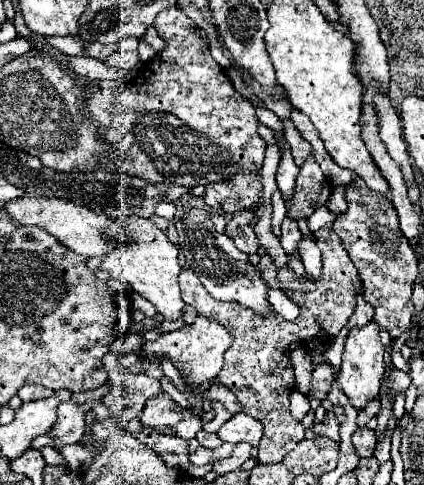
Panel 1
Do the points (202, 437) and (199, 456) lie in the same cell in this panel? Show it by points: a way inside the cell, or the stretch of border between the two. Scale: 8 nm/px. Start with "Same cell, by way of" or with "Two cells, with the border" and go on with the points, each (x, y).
Two cells, with the border (195, 438), (195, 440), (197, 440), (197, 442), (201, 446), (210, 449), (218, 448), (222, 444), (222, 442)

